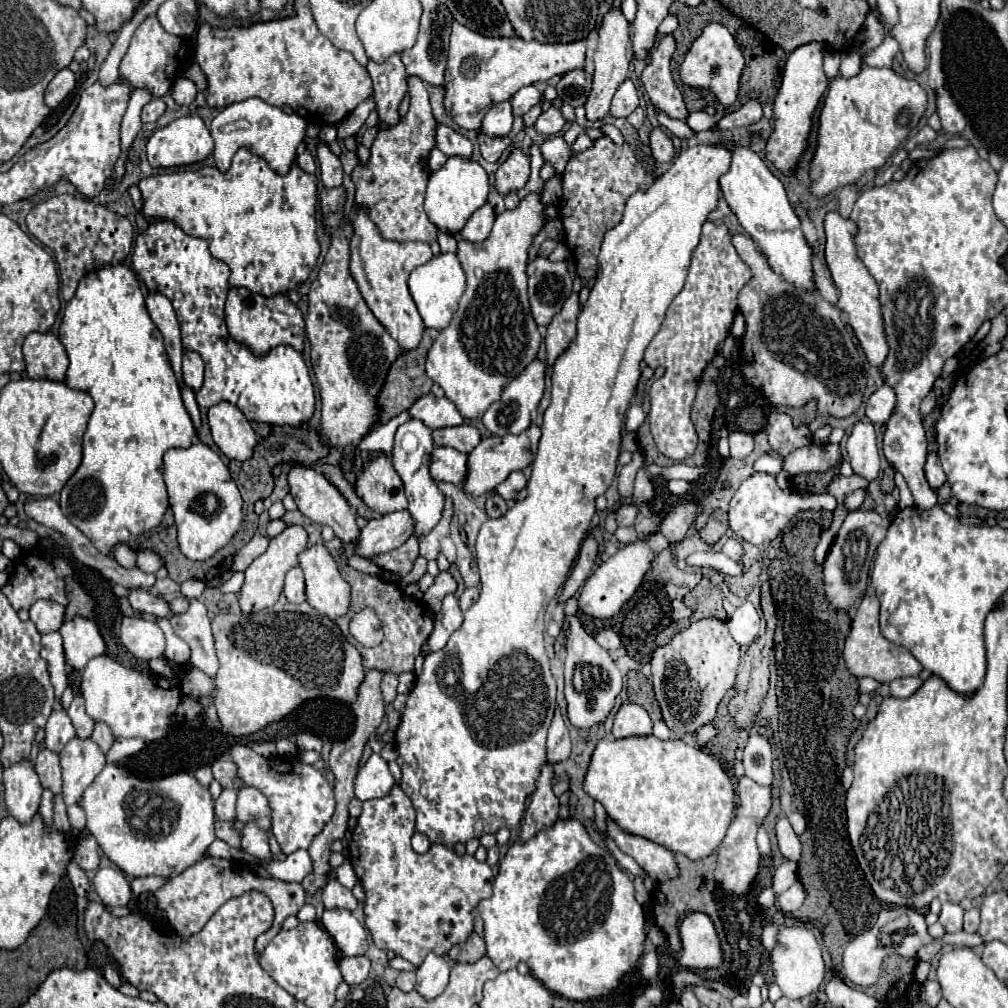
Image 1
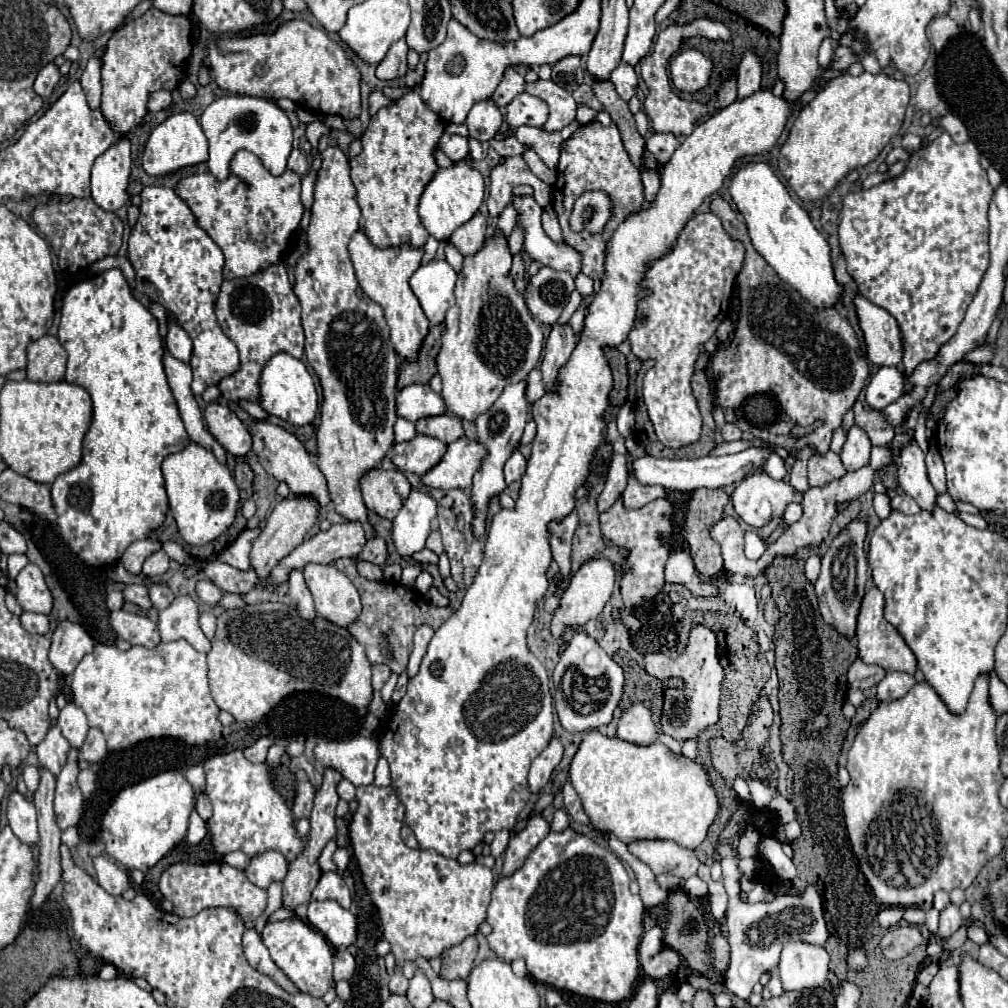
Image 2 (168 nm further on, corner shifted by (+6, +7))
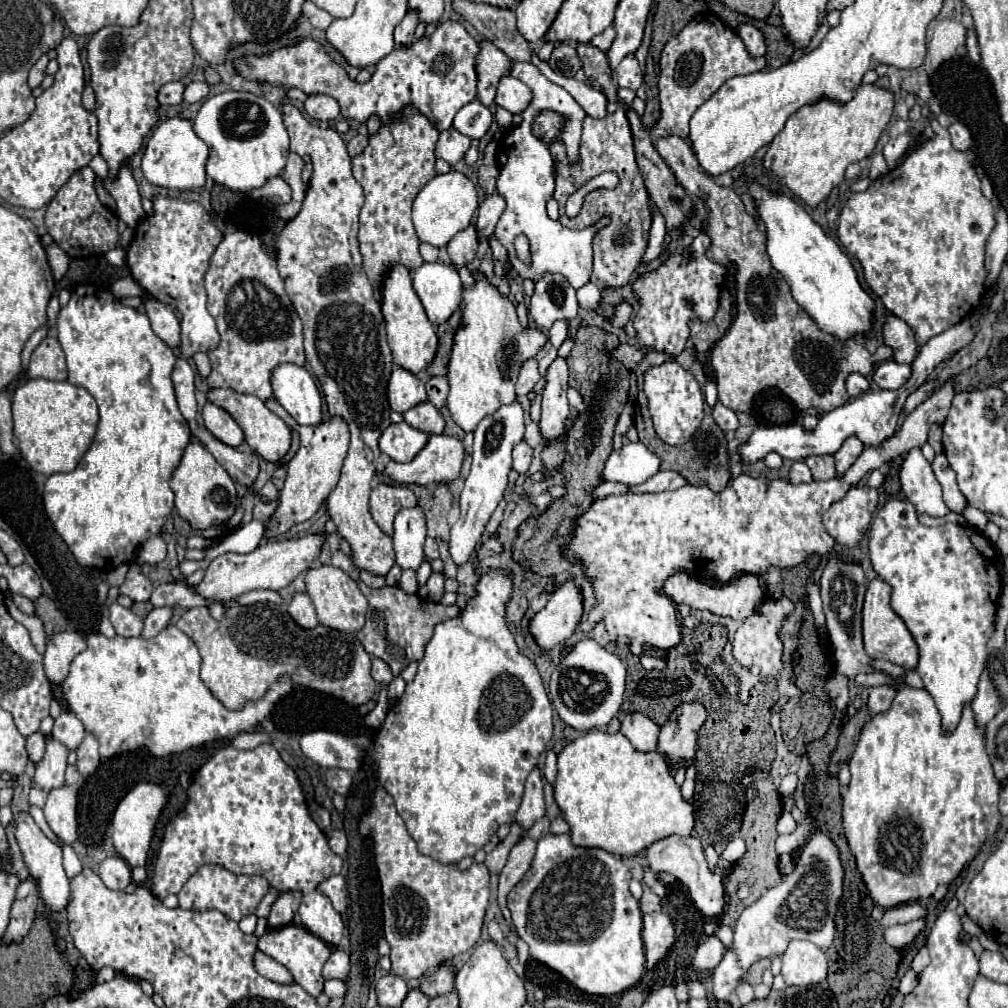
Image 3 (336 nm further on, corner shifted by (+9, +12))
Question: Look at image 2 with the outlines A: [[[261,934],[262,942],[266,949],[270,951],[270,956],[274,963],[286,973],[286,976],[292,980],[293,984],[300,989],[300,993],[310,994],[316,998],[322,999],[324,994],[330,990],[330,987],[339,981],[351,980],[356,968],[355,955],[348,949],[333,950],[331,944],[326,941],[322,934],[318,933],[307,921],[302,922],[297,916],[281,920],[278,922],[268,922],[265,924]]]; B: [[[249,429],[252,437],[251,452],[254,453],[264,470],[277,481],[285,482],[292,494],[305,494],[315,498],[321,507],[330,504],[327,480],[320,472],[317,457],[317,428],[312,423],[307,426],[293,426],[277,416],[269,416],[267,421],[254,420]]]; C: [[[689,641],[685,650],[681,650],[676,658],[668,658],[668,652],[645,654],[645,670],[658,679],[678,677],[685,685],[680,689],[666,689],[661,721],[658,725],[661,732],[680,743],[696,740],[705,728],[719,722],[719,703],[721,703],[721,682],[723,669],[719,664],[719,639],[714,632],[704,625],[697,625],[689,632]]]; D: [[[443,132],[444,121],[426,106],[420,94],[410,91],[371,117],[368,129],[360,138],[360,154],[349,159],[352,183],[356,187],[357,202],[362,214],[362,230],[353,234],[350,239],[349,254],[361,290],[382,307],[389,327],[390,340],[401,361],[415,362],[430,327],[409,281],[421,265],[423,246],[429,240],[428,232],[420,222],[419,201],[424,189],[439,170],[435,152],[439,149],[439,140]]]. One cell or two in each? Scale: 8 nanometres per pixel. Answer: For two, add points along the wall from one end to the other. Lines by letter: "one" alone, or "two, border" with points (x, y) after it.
A: two, border (334, 950), (332, 955), (332, 979), (334, 983)
B: two, border (267, 421), (280, 425), (289, 431), (314, 458)
C: one
D: two, border (362, 229), (363, 233), (377, 247), (383, 248), (405, 243), (422, 248)

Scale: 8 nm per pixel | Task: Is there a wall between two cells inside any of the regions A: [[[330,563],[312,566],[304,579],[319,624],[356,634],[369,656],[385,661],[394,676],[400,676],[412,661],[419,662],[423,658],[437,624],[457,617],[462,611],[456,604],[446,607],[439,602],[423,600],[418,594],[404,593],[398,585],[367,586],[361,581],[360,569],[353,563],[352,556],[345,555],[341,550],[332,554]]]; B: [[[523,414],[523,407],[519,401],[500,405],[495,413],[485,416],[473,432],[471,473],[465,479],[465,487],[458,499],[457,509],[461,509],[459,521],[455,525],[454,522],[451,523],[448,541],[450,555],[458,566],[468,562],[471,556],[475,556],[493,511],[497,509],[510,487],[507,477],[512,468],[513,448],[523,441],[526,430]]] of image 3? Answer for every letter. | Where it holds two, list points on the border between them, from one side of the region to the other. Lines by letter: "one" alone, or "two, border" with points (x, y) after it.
A: two, border (329, 564), (344, 570), (354, 580), (367, 601), (364, 622), (356, 633)
B: one

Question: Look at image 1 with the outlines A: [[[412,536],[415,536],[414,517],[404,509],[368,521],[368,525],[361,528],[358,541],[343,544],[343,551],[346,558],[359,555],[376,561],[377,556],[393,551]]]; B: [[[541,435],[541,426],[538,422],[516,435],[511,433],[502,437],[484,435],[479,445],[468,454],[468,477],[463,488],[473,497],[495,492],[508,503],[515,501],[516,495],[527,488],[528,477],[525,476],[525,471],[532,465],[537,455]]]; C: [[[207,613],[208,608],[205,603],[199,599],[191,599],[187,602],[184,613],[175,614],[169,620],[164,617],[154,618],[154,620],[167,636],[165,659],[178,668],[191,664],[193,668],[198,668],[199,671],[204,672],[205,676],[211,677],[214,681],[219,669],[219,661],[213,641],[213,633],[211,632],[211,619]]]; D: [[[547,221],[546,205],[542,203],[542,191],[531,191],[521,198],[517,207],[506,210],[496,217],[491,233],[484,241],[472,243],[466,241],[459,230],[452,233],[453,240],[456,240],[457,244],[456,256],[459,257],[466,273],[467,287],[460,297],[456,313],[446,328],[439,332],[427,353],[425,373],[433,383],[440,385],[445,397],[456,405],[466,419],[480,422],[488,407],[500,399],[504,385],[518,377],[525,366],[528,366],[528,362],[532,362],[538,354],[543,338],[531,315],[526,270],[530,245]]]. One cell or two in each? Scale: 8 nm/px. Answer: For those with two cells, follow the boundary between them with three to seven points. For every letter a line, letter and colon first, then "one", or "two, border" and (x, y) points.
A: one
B: two, border (524, 472), (514, 470), (495, 488), (495, 491)
C: two, border (169, 619), (173, 630), (189, 646), (189, 663)
D: one

